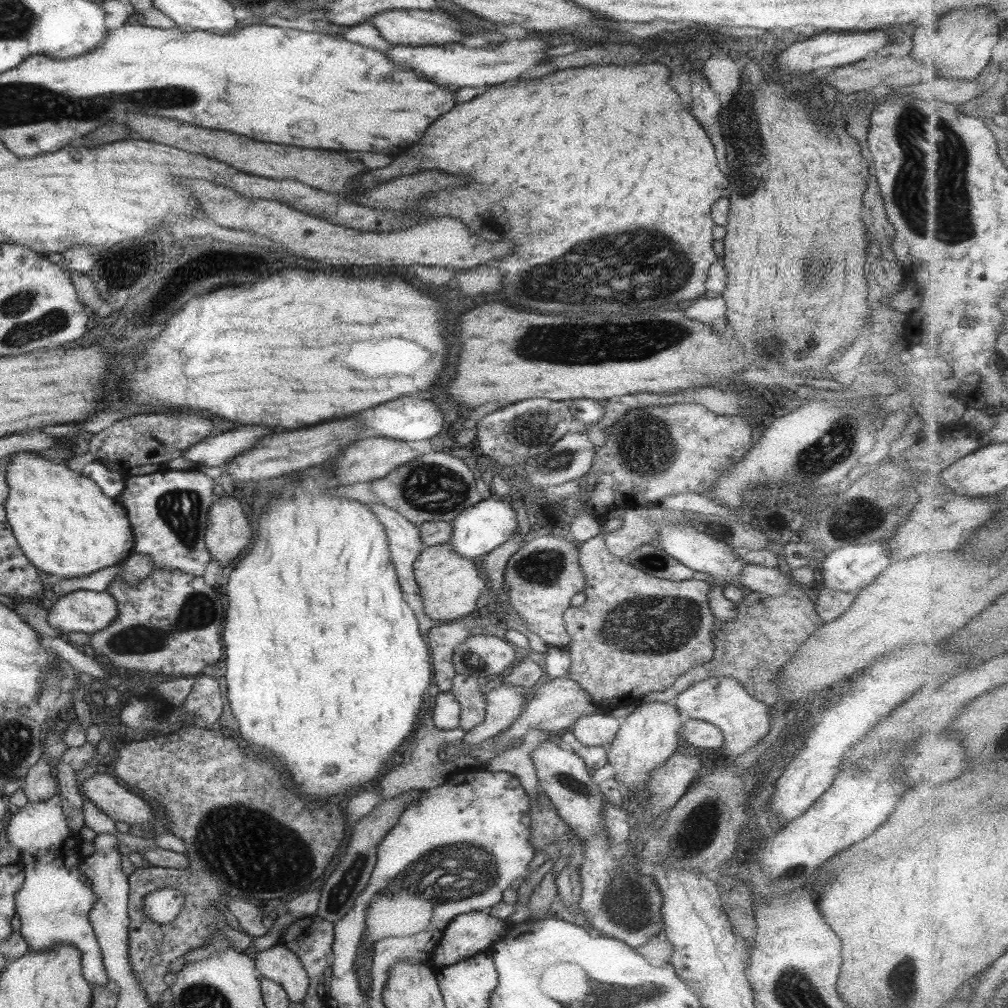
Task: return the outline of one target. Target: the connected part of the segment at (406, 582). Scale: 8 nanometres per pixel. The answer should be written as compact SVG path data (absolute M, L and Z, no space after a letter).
M367 504L369 511L377 517L377 521L383 525L387 535L387 549L389 559L395 569L395 577L399 583L399 589L405 594L418 594L417 583L413 579L413 560L419 556L419 552L425 547L419 537L417 525L407 521L392 508L379 504Z

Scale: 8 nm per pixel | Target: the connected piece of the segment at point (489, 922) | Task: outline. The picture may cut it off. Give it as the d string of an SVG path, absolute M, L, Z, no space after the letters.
M471 910L465 914L459 914L459 917L453 918L442 932L438 944L432 950L432 957L429 963L435 968L449 966L460 960L467 959L486 952L494 944L496 940L501 939L505 935L506 922L497 920L489 914L485 914L484 910Z

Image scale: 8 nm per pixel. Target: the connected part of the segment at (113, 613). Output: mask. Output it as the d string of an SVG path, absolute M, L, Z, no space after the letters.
M80 589L49 601L47 623L62 632L62 636L67 632L99 632L101 628L107 628L118 614L115 599L105 590Z

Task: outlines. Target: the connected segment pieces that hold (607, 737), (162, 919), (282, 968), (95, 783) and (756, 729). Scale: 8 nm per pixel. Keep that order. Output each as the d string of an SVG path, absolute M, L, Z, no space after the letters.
M599 711L577 718L569 731L583 746L603 746L615 740L620 719Z
M169 887L155 889L143 897L143 914L155 924L167 924L177 916L181 904L181 892Z
M276 944L267 950L251 953L259 974L281 985L289 1001L302 1002L309 988L309 977L291 950Z
M96 771L78 785L81 798L89 800L114 822L126 825L147 824L154 818L151 807L141 798L129 793L125 786L117 784L109 774Z
M705 678L686 688L680 695L675 695L672 702L683 718L702 720L719 728L723 736L723 754L731 760L753 746L759 747L771 723L770 708L751 698L733 678Z

